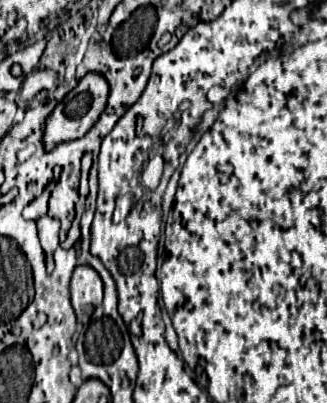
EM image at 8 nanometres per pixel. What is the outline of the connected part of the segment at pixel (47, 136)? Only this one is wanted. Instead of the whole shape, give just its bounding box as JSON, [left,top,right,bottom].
[42,74,108,152]

